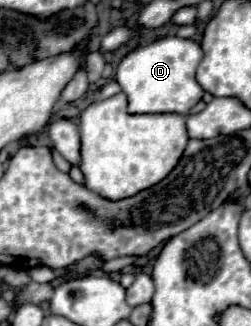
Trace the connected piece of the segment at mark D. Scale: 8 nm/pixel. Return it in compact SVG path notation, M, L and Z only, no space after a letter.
M167 36L129 52L117 66L115 80L129 98L131 114L153 114L153 112L175 112L189 114L189 110L203 98L203 88L195 80L197 66L203 58L203 50L197 42Z

